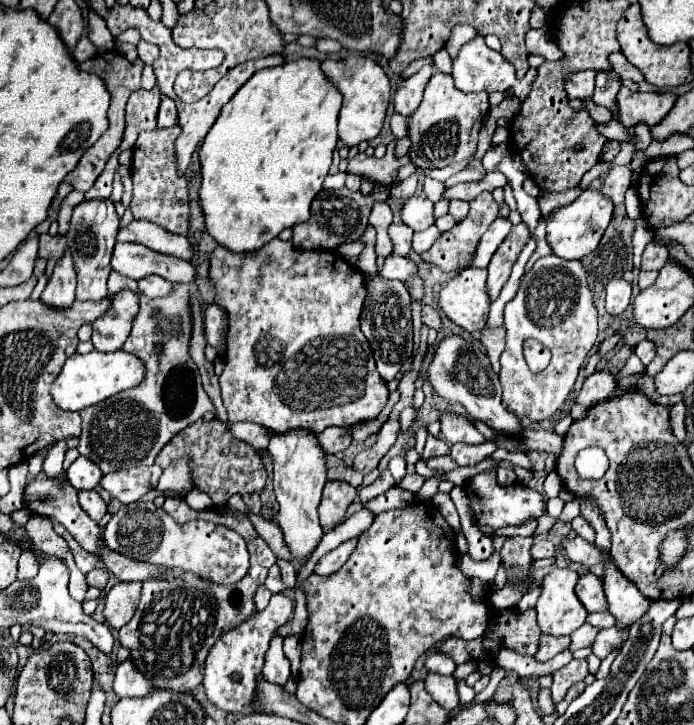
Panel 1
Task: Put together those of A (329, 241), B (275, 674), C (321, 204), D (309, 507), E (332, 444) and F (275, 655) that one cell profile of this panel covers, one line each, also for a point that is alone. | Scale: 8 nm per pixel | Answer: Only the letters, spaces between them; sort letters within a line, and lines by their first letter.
A C
B F
D
E

